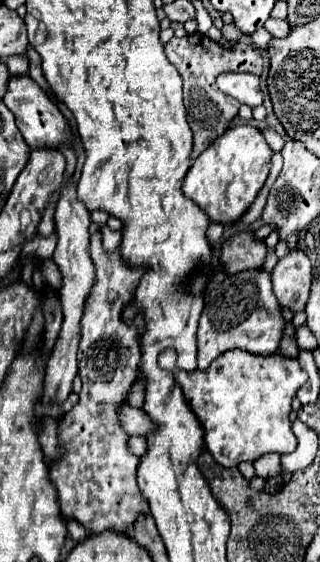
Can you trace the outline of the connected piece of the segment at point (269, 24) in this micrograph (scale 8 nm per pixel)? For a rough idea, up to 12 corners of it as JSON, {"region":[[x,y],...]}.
{"region":[[268,19],[264,27],[272,37],[286,37],[290,25],[286,19]]}

